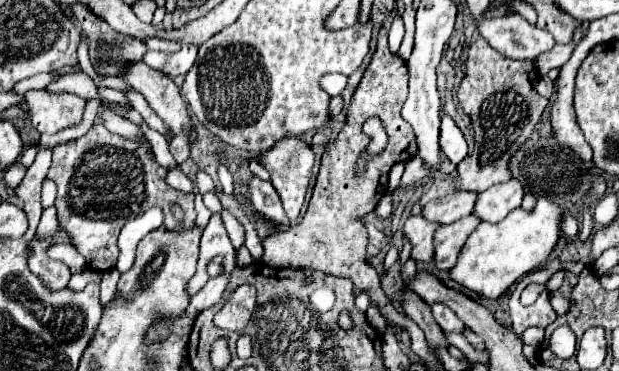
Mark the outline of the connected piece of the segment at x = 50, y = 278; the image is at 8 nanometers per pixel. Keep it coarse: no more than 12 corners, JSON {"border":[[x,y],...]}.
{"border":[[30,241],[29,269],[50,289],[64,289],[71,273],[46,255],[50,241]]}

